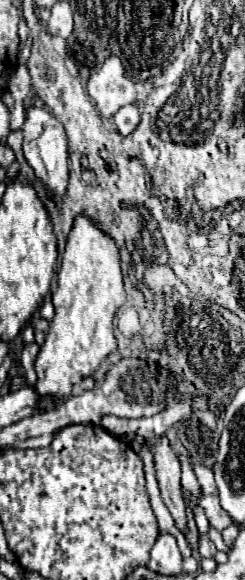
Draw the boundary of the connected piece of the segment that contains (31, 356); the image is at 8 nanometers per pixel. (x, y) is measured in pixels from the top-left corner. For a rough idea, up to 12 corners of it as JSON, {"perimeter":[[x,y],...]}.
{"perimeter":[[26,344],[22,366],[30,386],[36,384],[34,360],[38,354],[38,344]]}

